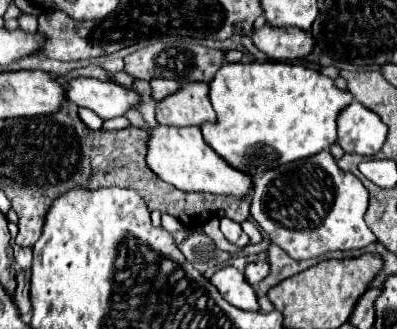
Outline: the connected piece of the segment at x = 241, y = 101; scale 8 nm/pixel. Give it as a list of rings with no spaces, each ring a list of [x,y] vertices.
[[[225,62],[209,88],[217,124],[203,130],[203,138],[233,168],[251,176],[329,150],[337,142],[337,116],[353,98],[319,70],[285,62]]]

